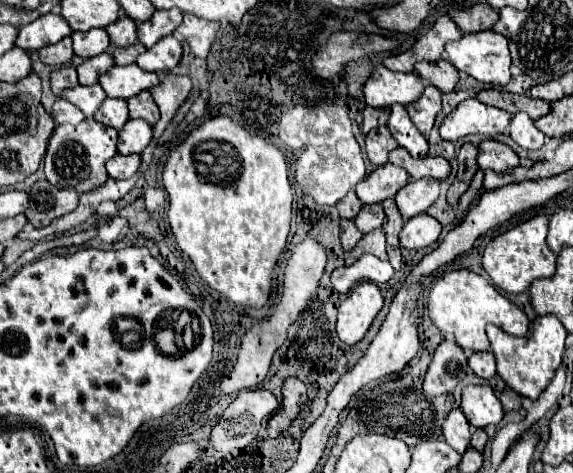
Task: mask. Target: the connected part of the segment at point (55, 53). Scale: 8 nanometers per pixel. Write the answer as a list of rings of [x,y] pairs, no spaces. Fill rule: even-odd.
[[[65,38],[57,44],[51,44],[51,46],[45,46],[39,50],[39,58],[41,62],[49,64],[49,66],[63,66],[67,64],[71,58],[75,56],[73,52],[73,44],[71,44],[71,38]]]

